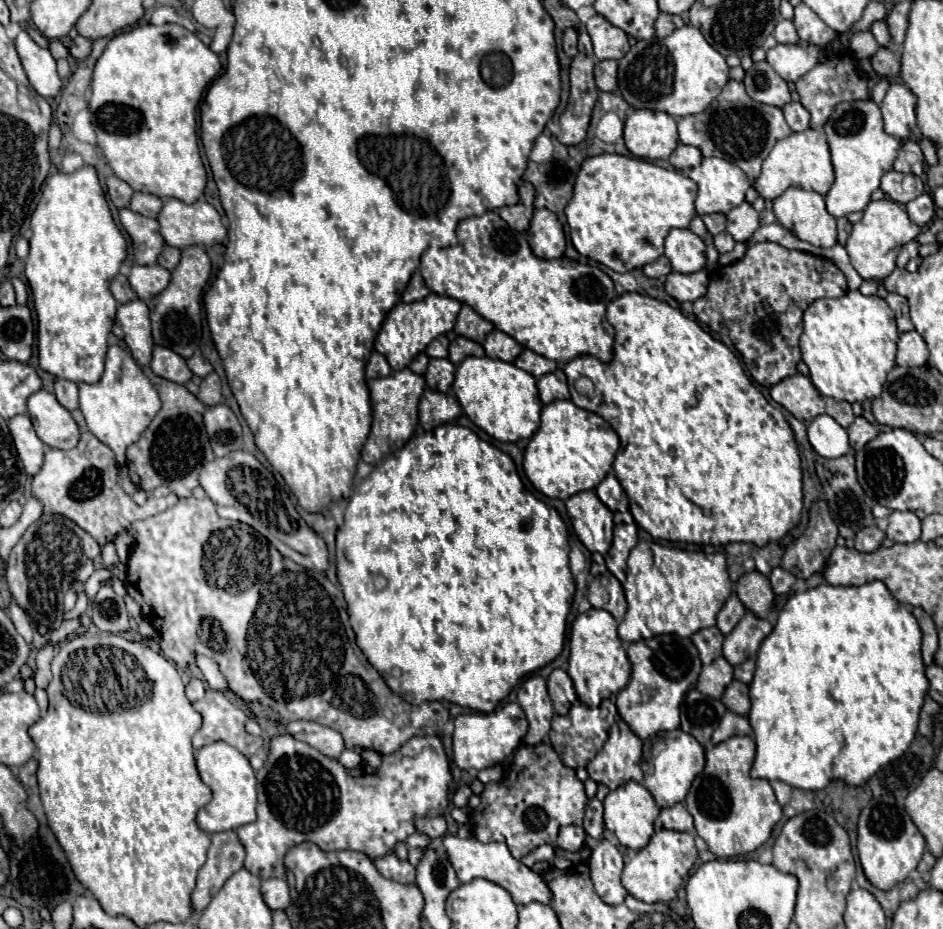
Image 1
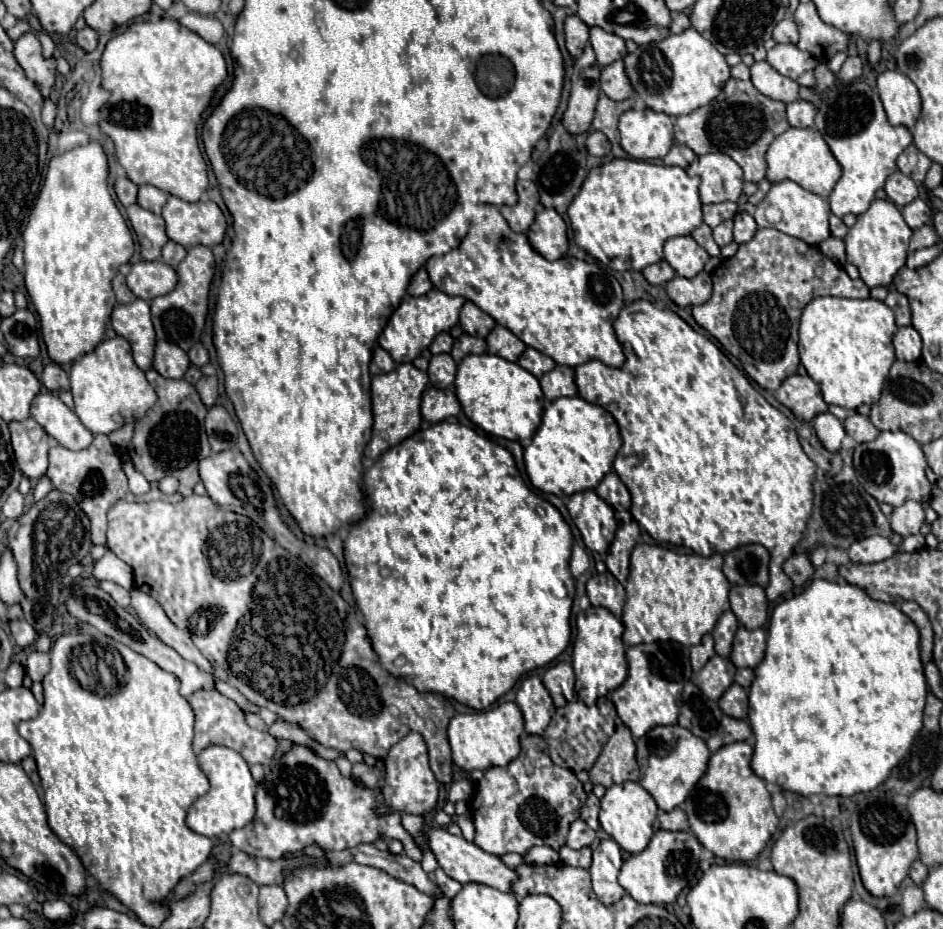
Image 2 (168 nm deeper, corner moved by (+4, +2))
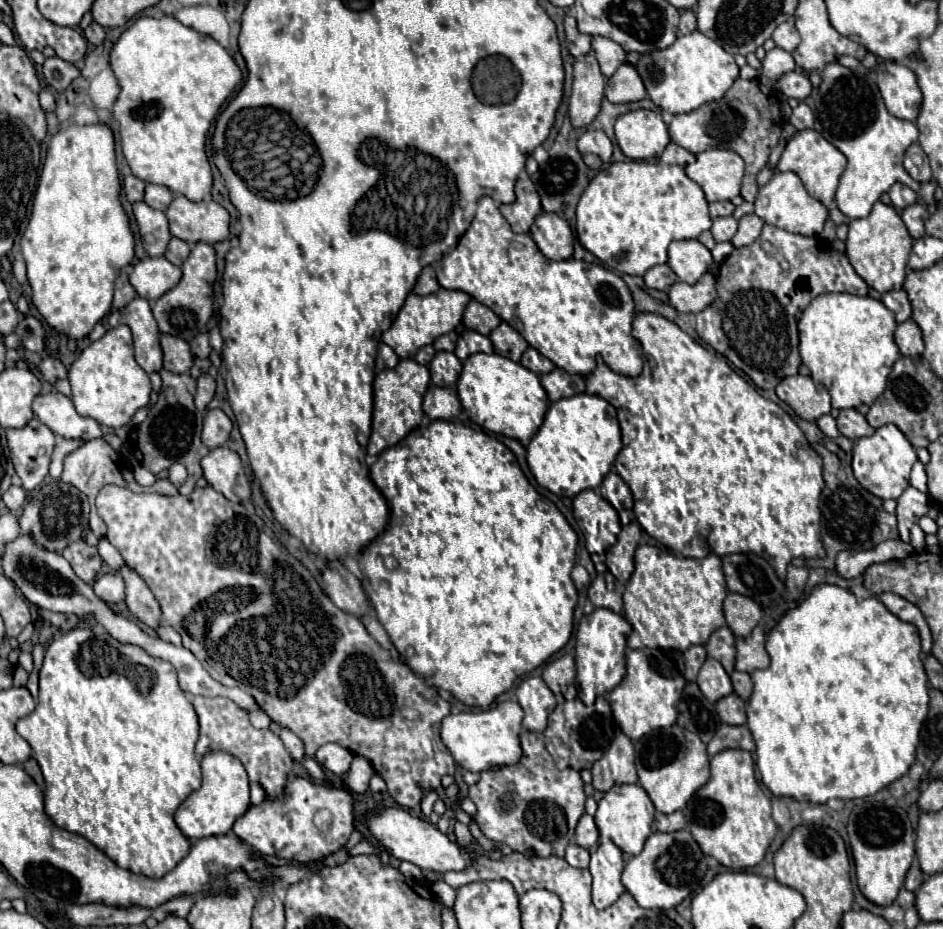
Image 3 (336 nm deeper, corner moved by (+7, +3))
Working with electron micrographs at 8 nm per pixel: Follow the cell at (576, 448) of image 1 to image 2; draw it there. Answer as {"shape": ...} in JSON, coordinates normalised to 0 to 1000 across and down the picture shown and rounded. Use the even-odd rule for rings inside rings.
{"shape":[[[592,427],[577,440],[575,455],[564,470],[564,477],[556,483],[558,509],[562,513],[562,520],[568,526],[573,526],[577,531],[585,531],[594,537],[600,537],[607,531],[630,526],[641,516],[641,511],[649,505],[649,496],[651,496],[657,479],[660,479],[660,473],[655,466],[655,457],[643,440],[628,436],[615,427]]]}

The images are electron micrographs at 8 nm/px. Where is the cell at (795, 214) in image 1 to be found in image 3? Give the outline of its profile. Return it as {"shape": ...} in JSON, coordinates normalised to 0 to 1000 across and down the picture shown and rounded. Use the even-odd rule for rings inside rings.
{"shape":[[[822,185],[820,192],[809,202],[805,202],[801,213],[801,230],[815,243],[824,243],[852,254],[869,254],[875,237],[879,235],[877,224],[856,209],[849,192],[843,185]]]}

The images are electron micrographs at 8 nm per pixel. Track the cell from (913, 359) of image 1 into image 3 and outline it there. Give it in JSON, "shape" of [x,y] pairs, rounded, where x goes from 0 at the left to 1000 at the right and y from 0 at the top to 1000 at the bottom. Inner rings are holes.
{"shape":[[[964,342],[955,349],[951,349],[949,355],[949,368],[953,372],[953,379],[958,383],[975,383],[979,379],[979,364],[975,351]]]}

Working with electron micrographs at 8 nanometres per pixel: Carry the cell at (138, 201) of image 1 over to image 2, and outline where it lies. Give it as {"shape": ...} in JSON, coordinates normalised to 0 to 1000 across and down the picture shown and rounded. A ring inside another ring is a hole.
{"shape":[[[151,199],[146,203],[146,216],[144,216],[151,225],[161,227],[163,231],[170,231],[174,219],[176,219],[176,208],[161,201],[161,199]]]}

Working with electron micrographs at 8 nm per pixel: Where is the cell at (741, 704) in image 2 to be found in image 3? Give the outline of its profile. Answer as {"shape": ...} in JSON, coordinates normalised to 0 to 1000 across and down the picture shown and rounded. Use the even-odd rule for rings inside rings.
{"shape":[[[773,747],[773,749],[765,751],[765,753],[760,756],[760,769],[762,769],[765,777],[769,777],[769,779],[786,781],[786,779],[792,777],[790,756],[788,756],[782,747]]]}

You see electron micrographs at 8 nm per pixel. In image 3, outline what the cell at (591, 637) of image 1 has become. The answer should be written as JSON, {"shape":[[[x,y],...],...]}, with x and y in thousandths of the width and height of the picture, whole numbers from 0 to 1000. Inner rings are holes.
{"shape":[[[631,654],[629,661],[616,665],[611,680],[610,715],[613,743],[611,751],[616,751],[618,758],[629,758],[634,749],[643,746],[643,743],[650,743],[661,732],[663,698],[669,678],[669,672],[659,661],[652,661],[644,654]]]}

